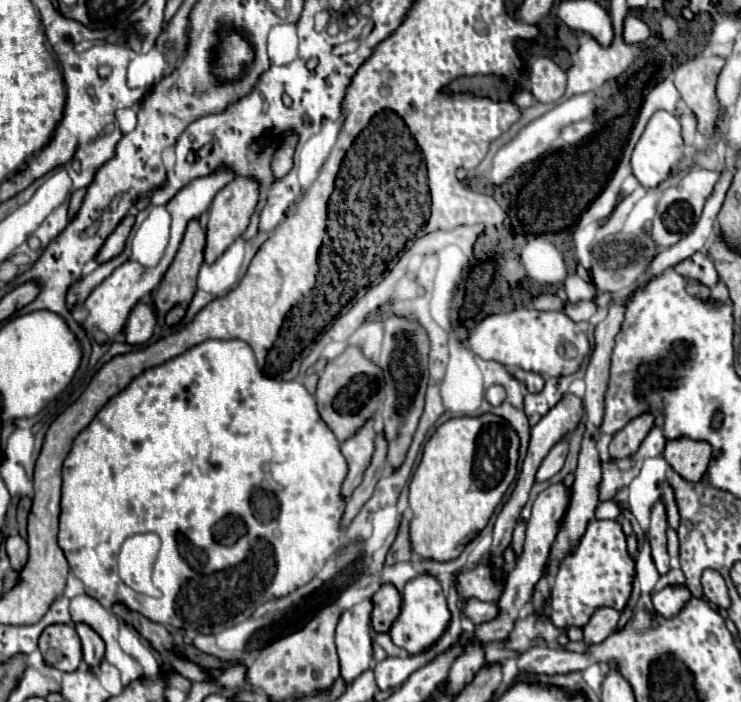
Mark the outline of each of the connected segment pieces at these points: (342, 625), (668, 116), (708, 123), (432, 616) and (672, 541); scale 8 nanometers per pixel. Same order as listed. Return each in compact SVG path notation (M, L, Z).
M368 597L340 615L336 627L336 647L340 657L340 673L346 679L346 683L350 683L350 679L356 679L362 671L374 665L370 613L372 599Z
M656 111L650 117L640 141L634 147L632 161L630 161L632 173L642 187L646 187L646 189L656 187L662 181L666 181L666 175L670 175L670 167L674 167L674 163L678 163L678 159L682 159L682 155L684 155L684 143L680 137L678 119L668 111Z
M696 57L682 63L674 71L674 85L680 91L684 103L696 115L698 131L702 135L710 135L710 127L714 127L720 115L714 85L722 65L722 57Z
M422 573L410 579L400 591L400 595L402 609L398 619L390 627L390 637L398 647L404 647L408 653L422 651L422 647L430 647L430 643L434 643L434 639L438 639L438 635L442 635L442 631L446 629L446 623L450 623L450 611L442 593L442 585L434 575Z
M668 527L668 531L666 531L666 535L668 535L670 565L672 565L672 567L678 567L678 565L680 565L680 563L678 563L678 535L676 535L676 531L674 531L674 529L670 529L670 527Z

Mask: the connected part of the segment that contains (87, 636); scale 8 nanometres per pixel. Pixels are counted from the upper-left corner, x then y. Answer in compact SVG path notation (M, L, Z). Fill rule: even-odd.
M86 623L76 625L76 633L82 639L82 653L88 665L98 665L104 659L104 641L102 637Z

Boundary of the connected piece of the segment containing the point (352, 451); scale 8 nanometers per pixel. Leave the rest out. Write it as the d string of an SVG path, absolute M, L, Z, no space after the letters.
M370 421L370 423L366 423L366 427L361 427L354 437L350 437L346 443L340 445L340 451L346 457L348 469L350 469L346 475L346 481L342 485L342 495L346 499L350 499L352 491L362 483L362 475L372 459L375 436L376 433L372 429L372 421Z

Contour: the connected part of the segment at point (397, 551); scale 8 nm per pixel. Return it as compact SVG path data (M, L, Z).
M404 517L398 529L398 535L390 547L390 553L386 557L386 563L396 563L396 561L410 561L412 557L412 545L410 545L410 521Z

